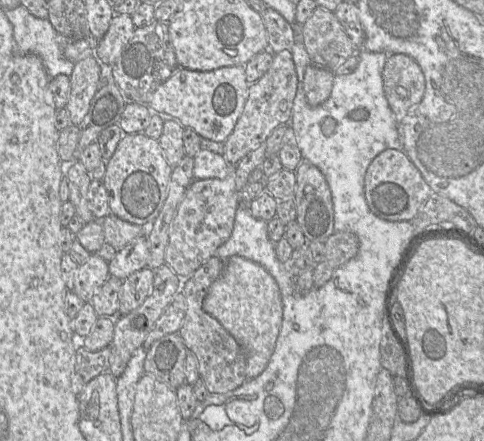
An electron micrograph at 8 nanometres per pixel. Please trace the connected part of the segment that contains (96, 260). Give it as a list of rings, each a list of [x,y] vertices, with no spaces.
[[[96,253],[91,254],[76,272],[73,292],[84,303],[90,302],[109,276],[108,262]]]

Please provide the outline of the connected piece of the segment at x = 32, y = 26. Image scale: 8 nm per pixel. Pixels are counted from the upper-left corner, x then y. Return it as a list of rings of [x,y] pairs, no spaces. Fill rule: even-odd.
[[[21,4],[14,9],[4,10],[4,12],[13,26],[16,54],[37,55],[42,60],[50,78],[54,78],[60,74],[67,75],[69,77],[71,76],[74,62],[66,59],[63,55],[63,50],[61,50],[56,41],[57,31],[48,19],[35,17]]]

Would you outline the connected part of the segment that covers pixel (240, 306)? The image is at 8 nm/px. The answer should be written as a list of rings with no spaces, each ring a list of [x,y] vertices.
[[[232,256],[224,260],[223,270],[211,284],[202,307],[206,313],[217,319],[242,347],[246,357],[247,379],[253,379],[260,375],[273,354],[283,319],[281,293],[273,276],[262,266],[249,259]]]

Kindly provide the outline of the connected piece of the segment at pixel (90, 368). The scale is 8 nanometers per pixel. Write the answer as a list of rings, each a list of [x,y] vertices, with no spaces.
[[[80,345],[76,350],[75,366],[71,378],[73,393],[79,395],[88,382],[99,374],[109,371],[110,362],[110,347],[91,352]]]

